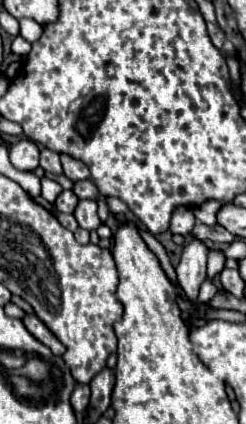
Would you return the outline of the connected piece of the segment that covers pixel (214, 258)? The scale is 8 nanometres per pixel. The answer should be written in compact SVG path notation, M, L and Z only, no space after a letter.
M211 248L211 250L209 250L209 268L207 268L209 278L217 276L217 274L223 270L223 262L225 262L225 256L221 254L221 250Z

